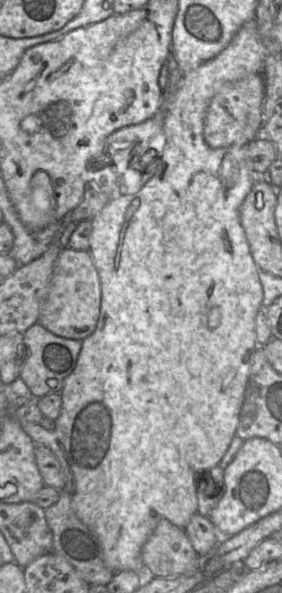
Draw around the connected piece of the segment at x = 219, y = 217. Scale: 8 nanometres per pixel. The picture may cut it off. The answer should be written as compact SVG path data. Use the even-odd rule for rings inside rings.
M253 18L247 22L245 22L241 28L235 33L231 41L228 45L214 58L202 63L195 69L191 70L190 72L186 72L183 75L183 79L180 82L178 89L175 93L171 96L164 96L162 93L162 108L164 109L164 120L163 120L163 131L166 138L166 143L164 149L162 151L161 159L157 158L156 156L149 157L145 163L141 162L142 170L137 170L141 172L143 178L146 177L147 173L152 173L152 177L147 179L145 183L141 184L141 188L132 194L125 194L121 196L113 196L113 198L92 218L90 219L92 222L92 231L89 239L89 249L88 251L91 254L93 259L94 266L98 272L100 285L101 285L101 305L100 305L100 315L98 318L98 322L94 332L89 335L88 337L84 338L81 343L81 350L79 352L76 365L69 374L66 379L64 380L64 385L61 390L61 398L62 398L62 405L61 405L61 412L56 419L56 427L54 430L47 430L42 427L39 423L31 423L24 418L21 418L17 415L17 418L27 435L29 435L35 444L42 444L48 447L53 453L56 455L57 459L59 460L61 469L64 473L65 478L65 490L70 494L72 507L76 516L86 524L98 537L99 542L102 547L103 557L106 565L115 573L124 571L124 570L131 570L138 572L140 574L145 573L144 563L142 560L142 548L144 544L147 542L149 537L151 536L152 527L147 526L147 518L151 514L160 514L162 518L166 518L171 521L174 525L185 529L188 525L191 517L198 512L198 500L197 500L197 480L198 477L205 471L217 466L222 457L225 455L226 451L228 450L230 443L233 437L236 435L236 429L239 422L239 416L242 409L242 405L244 403L244 396L245 391L247 388L247 383L249 380L250 369L252 366L252 361L254 357L255 350L259 347L256 337L256 315L260 308L262 307L262 300L263 300L263 288L259 279L259 268L257 267L256 263L250 252L250 247L245 235L245 231L241 225L240 217L239 217L239 207L242 204L243 200L250 192L253 183L255 181L255 177L262 177L264 175L255 175L247 166L247 146L231 146L227 148L211 148L207 145L204 140L204 122L206 112L209 106L209 103L215 93L226 83L241 80L249 75L253 74L262 74L264 71L264 63L266 59L266 50L261 41L261 37L258 31L258 26L256 19ZM155 161L159 161L160 165L158 169L152 171L153 164Z

